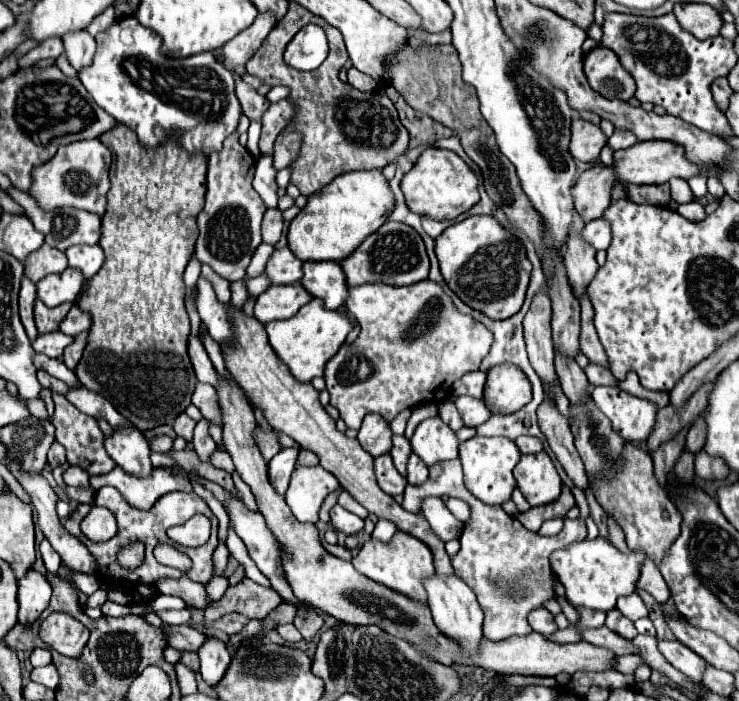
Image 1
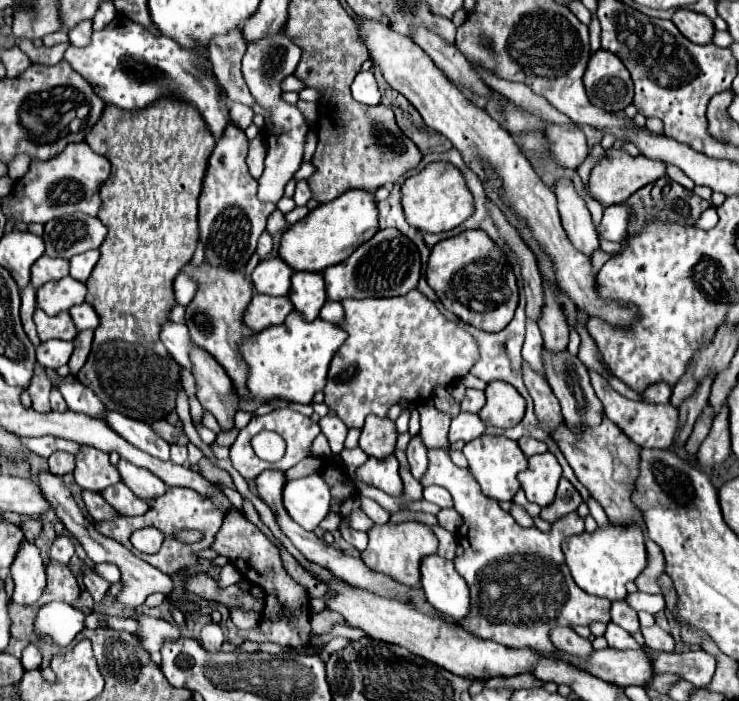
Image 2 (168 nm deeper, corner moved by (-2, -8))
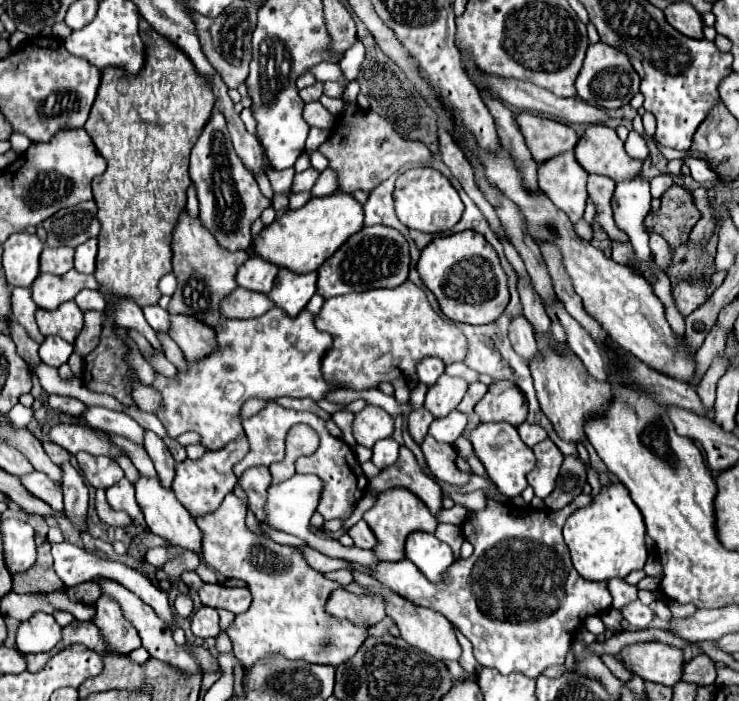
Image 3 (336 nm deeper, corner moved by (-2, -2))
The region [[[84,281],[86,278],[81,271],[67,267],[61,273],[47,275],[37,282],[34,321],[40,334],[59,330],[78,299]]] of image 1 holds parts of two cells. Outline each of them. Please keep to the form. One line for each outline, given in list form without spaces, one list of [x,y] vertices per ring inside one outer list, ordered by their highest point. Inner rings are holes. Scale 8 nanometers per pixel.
[[[67,267],[61,273],[47,275],[38,281],[36,297],[51,308],[65,302],[74,304],[82,291],[84,281],[86,278],[81,271]]]
[[[38,298],[34,303],[34,321],[38,332],[46,334],[58,331],[71,307],[71,302],[61,303],[61,305],[52,308],[47,307]]]

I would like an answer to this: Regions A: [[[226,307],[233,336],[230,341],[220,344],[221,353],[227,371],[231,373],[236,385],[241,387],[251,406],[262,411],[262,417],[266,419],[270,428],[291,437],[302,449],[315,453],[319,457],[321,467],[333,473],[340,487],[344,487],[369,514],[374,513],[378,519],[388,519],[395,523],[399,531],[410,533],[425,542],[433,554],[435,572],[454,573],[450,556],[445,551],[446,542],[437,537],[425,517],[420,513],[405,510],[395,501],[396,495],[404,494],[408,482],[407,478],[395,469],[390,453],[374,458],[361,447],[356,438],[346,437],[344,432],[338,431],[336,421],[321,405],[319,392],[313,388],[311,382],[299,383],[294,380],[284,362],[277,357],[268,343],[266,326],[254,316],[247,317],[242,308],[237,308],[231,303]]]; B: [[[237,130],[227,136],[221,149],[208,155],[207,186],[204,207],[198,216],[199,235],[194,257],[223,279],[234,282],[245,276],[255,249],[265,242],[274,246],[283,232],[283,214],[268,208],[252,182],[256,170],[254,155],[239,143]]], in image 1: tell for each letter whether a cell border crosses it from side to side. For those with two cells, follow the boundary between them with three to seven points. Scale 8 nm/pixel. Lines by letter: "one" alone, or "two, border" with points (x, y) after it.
A: two, border (374, 458), (372, 466), (375, 480), (383, 490), (393, 497)
B: two, border (268, 208), (264, 211), (261, 220), (262, 241)

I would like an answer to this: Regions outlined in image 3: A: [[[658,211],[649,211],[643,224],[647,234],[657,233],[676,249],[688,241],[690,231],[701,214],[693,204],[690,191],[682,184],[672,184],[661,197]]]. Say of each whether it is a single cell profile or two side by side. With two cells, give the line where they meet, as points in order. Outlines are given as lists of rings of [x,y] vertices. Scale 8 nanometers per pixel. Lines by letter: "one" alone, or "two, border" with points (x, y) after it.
A: one

